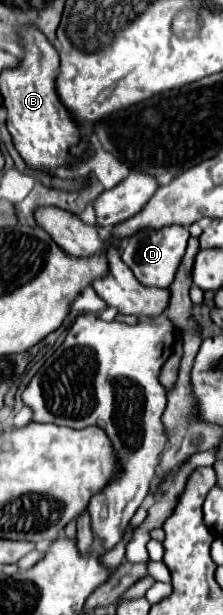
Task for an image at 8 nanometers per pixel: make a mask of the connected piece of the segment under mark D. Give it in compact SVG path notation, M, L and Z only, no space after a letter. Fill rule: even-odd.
M166 226L162 230L142 230L122 242L122 260L134 272L140 284L150 288L168 288L174 282L180 260L186 252L186 242L190 234L184 226Z

